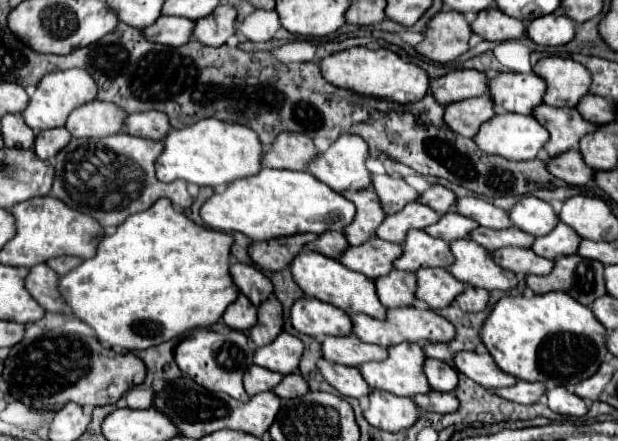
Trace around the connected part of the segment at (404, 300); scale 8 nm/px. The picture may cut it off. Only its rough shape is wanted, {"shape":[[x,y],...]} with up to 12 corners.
{"shape":[[393,270],[377,278],[379,300],[387,308],[409,308],[417,278]]}

